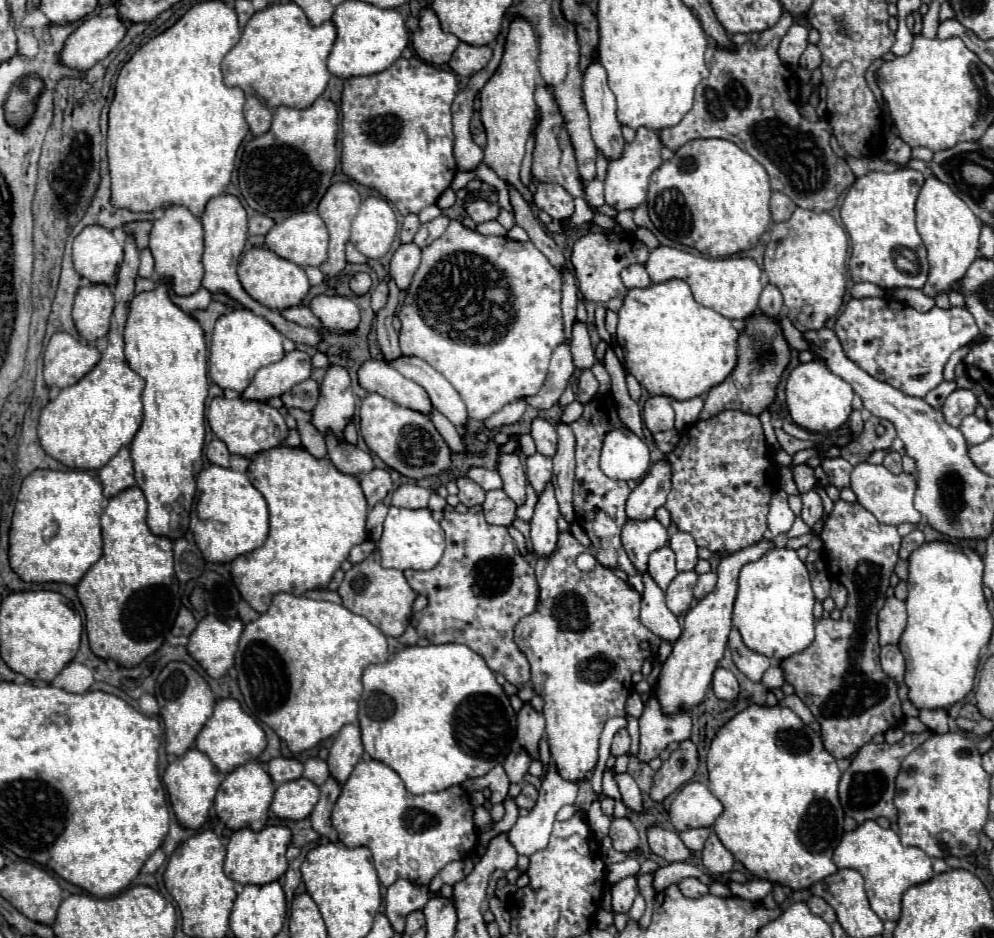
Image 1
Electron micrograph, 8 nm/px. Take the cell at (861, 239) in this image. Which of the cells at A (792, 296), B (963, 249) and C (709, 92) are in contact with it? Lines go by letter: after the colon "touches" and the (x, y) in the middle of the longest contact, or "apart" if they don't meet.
A: touches (849, 245)
B: touches (919, 234)
C: touches (845, 191)

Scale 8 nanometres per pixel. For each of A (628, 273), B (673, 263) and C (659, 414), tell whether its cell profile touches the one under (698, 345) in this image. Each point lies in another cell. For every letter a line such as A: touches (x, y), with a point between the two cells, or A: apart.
A: touches (640, 287)
B: touches (692, 295)
C: touches (660, 394)

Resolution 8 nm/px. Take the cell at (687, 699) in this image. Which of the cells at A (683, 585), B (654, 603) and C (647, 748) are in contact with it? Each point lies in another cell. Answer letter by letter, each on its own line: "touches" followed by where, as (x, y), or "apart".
A: touches (689, 608)
B: touches (679, 636)
C: touches (662, 710)

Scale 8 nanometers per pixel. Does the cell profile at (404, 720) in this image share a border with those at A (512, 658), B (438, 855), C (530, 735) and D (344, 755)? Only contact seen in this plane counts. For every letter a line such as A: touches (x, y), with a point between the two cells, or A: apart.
A: touches (470, 648)
B: touches (404, 782)
C: touches (516, 725)
D: touches (361, 738)

